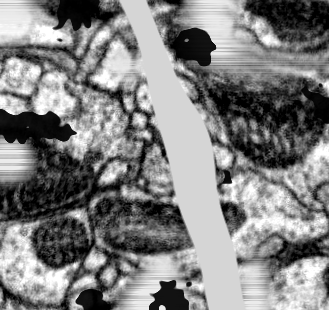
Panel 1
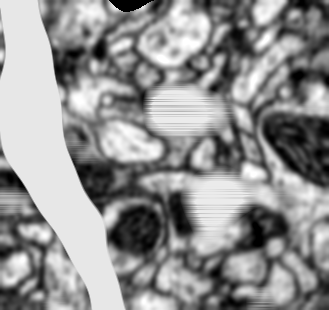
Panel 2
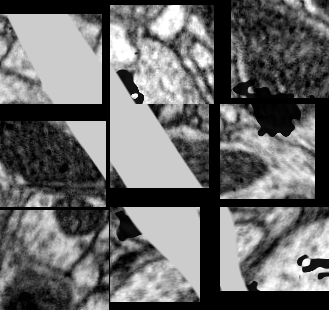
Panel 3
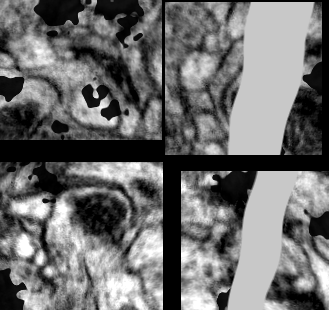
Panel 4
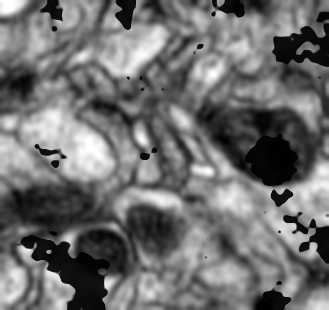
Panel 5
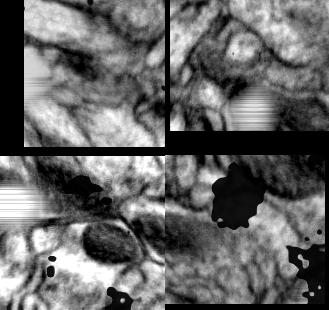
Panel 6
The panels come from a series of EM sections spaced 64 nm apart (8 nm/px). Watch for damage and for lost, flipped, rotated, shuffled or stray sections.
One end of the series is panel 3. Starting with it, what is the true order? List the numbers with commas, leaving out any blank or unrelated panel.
3, 1, 6, 5, 2, 4

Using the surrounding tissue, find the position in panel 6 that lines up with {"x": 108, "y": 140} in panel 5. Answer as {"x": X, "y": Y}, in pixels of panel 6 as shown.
{"x": 156, "y": 142}

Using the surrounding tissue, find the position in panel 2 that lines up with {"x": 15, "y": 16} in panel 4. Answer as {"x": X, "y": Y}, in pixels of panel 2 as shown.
{"x": 69, "y": 46}

